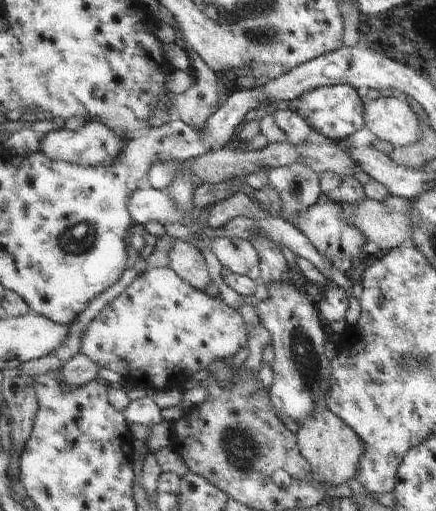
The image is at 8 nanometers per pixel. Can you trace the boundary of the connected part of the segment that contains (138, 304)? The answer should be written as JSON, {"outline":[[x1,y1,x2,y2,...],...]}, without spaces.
{"outline":[[169,265,150,269,136,277,124,292,101,310,83,334,80,352,102,368,120,373,122,380,130,384,136,383,144,389,170,390,180,389,196,372,208,369,216,361,231,359,246,347,251,347,251,340,242,315,220,298,196,290]]}

